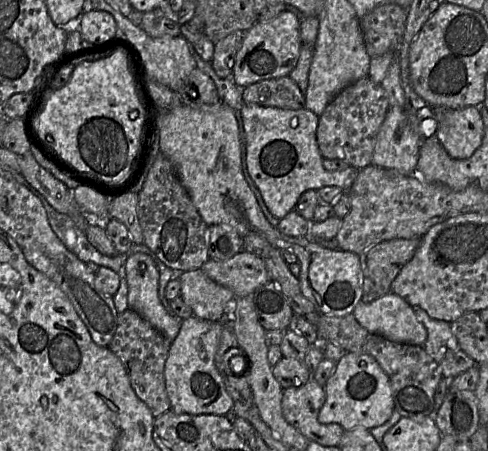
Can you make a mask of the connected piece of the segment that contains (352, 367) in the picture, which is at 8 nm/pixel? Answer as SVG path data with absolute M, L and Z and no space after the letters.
M346 352L336 363L334 372L324 386L326 400L318 414L322 424L339 424L345 431L382 426L394 411L389 377L369 355Z

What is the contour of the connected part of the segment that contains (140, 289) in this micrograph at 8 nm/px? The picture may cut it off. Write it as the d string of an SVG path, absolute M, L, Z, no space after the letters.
M144 253L130 255L124 264L124 269L120 276L126 278L128 284L128 306L140 314L154 328L160 331L170 342L178 335L182 320L175 315L170 315L163 306L159 297L159 270L151 258Z

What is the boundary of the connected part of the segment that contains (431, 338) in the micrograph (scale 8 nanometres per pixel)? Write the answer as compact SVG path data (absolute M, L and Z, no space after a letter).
M414 307L415 315L427 330L427 339L423 350L437 363L446 356L460 350L456 336L452 332L451 323L431 318L425 310Z

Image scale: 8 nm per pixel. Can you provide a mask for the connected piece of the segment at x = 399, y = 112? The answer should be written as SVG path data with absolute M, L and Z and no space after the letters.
M407 100L404 108L390 106L376 138L372 164L394 169L405 175L413 175L419 161L421 144L422 138L417 133L416 114L413 109L408 108Z

